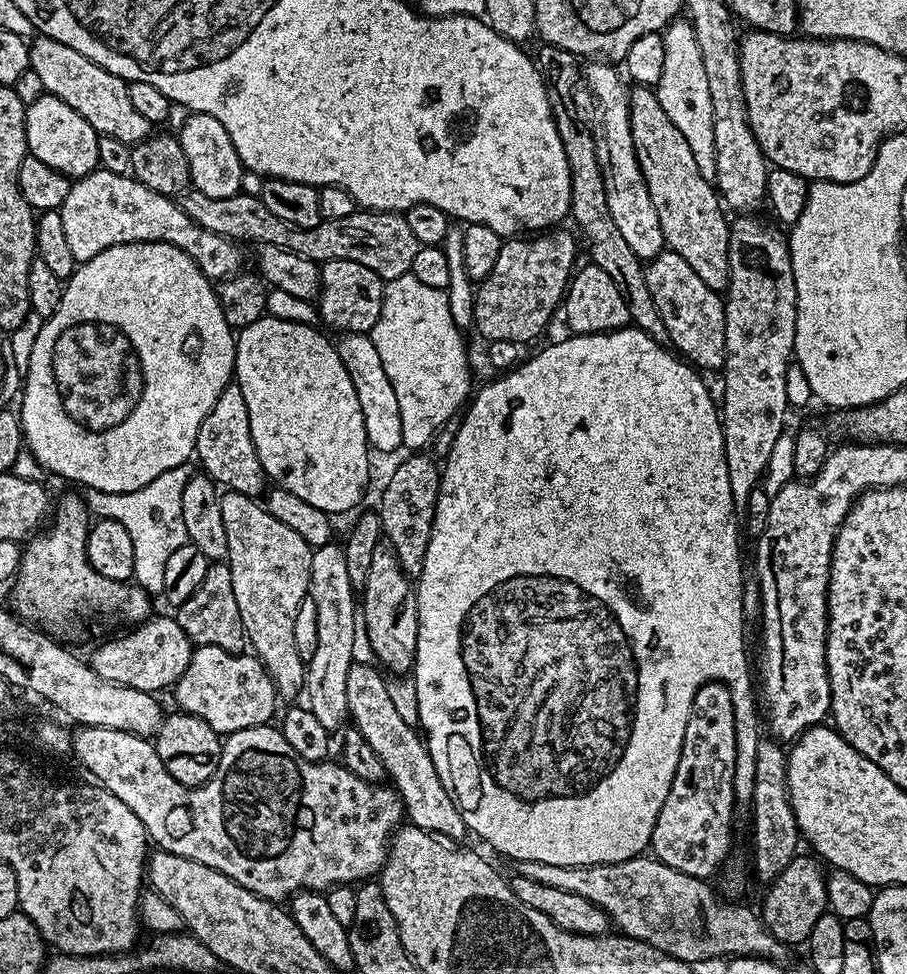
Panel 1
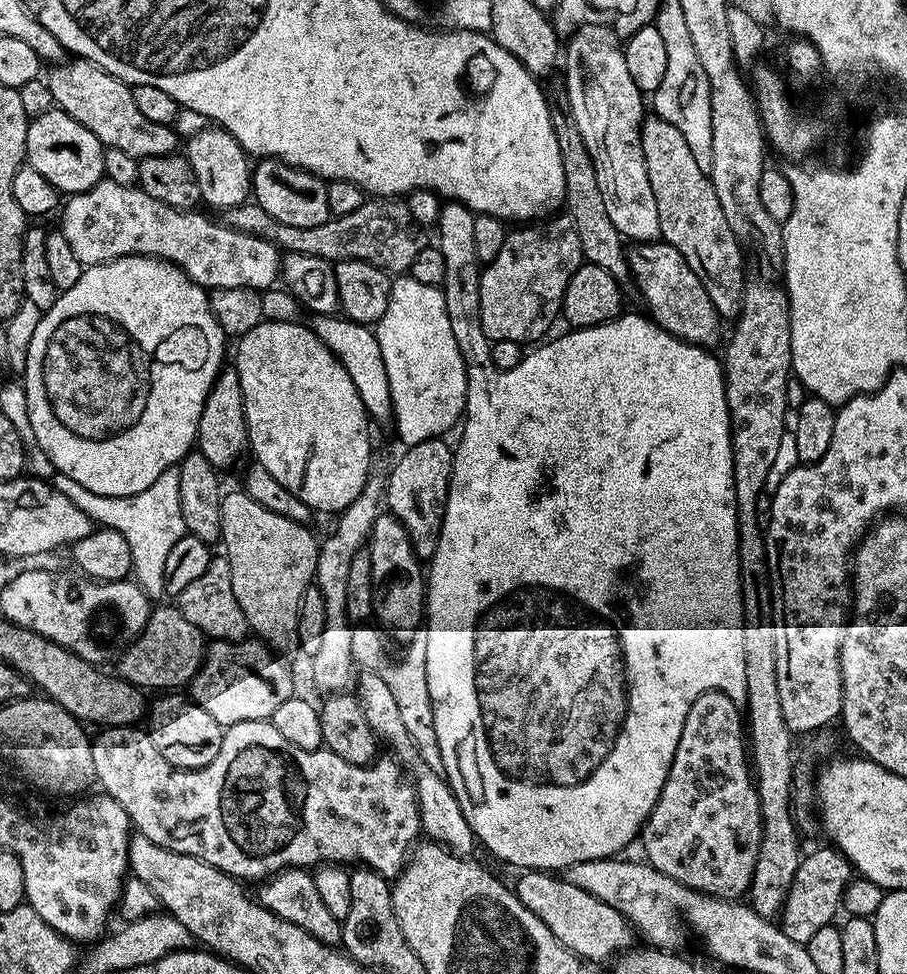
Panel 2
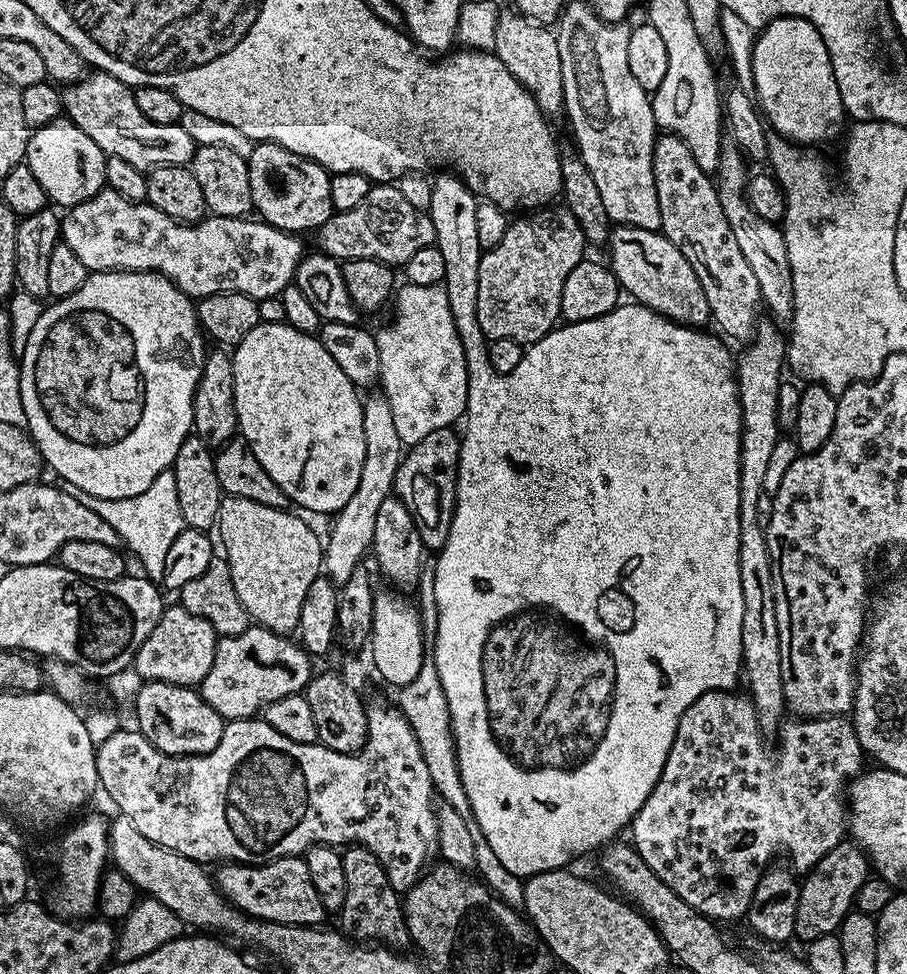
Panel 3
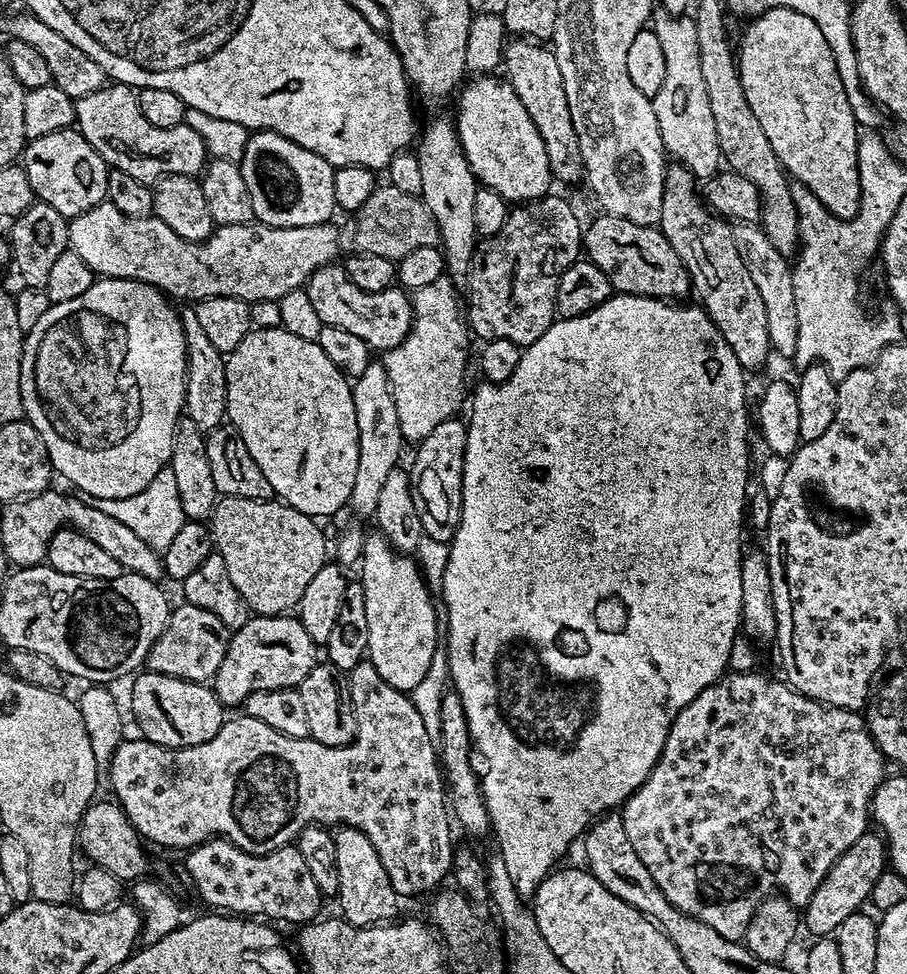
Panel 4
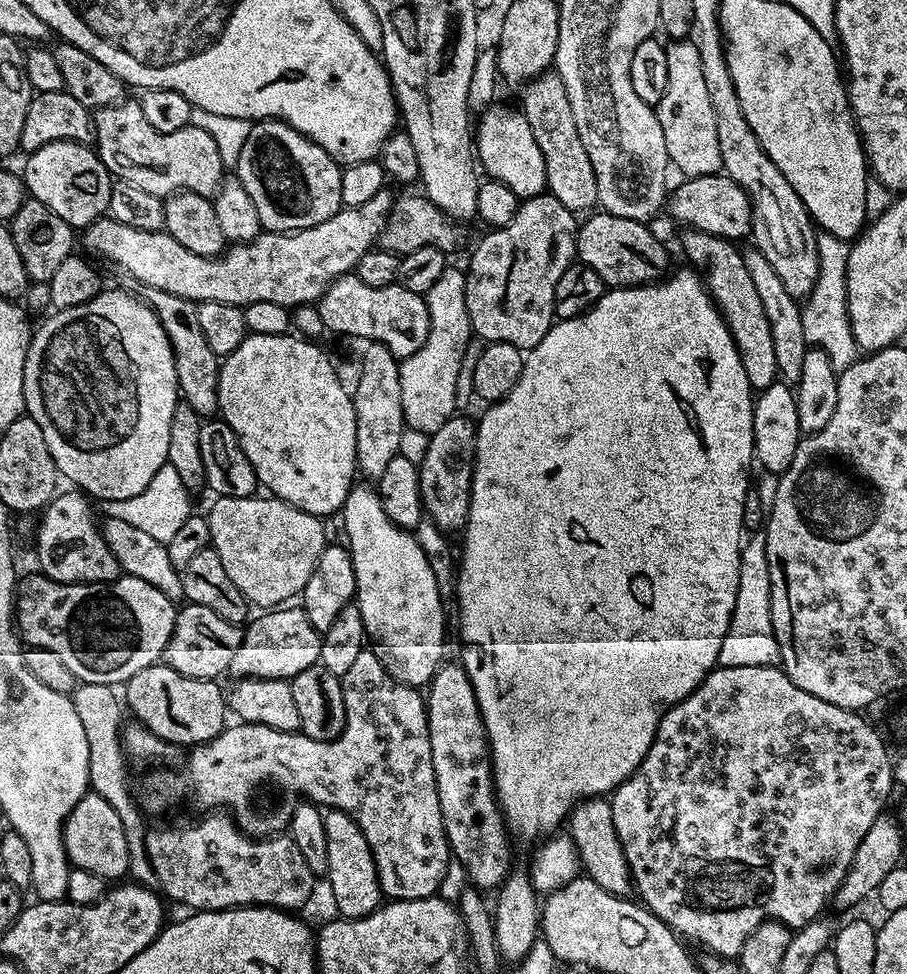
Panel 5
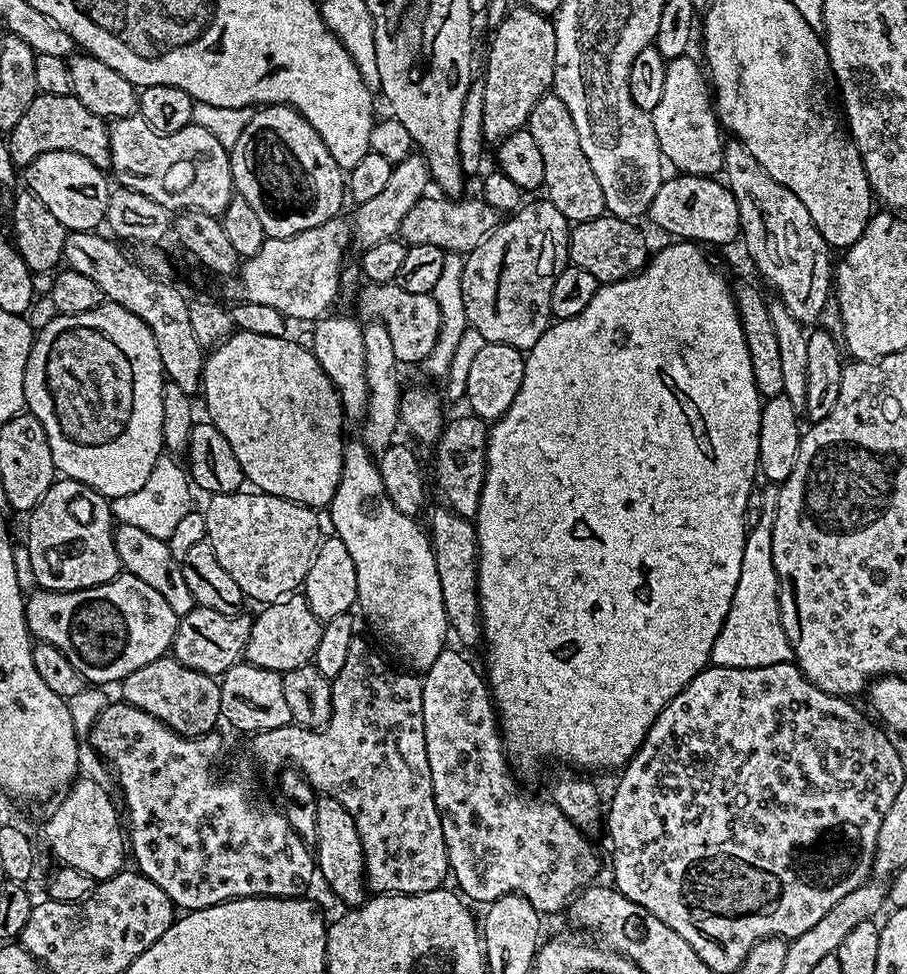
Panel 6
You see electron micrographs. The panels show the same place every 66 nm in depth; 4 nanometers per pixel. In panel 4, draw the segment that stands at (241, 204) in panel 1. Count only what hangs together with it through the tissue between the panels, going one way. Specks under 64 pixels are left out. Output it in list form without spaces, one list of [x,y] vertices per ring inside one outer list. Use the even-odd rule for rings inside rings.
[[[384,182],[366,198],[366,202],[354,213],[352,224],[352,248],[362,254],[378,254],[381,258],[390,258],[399,262],[406,254],[419,250],[422,246],[440,244],[438,222],[434,222],[434,214],[425,206],[419,196],[406,194],[406,190],[398,190],[398,186]]]

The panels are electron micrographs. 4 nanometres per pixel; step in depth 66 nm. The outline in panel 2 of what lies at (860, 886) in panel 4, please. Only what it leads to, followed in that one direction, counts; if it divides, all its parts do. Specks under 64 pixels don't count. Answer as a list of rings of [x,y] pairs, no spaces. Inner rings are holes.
[[[816,848],[800,861],[794,880],[785,896],[784,906],[778,915],[778,923],[786,938],[799,944],[807,945],[822,926],[833,923],[836,911],[841,911],[844,903],[844,891],[848,881],[853,879],[854,869],[851,862],[835,848]]]

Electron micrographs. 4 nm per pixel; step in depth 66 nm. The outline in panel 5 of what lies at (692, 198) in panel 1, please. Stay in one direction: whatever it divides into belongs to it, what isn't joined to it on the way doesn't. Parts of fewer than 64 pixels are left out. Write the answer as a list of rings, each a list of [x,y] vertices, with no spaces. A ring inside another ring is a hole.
[[[695,230],[683,233],[680,244],[684,247],[684,256],[689,265],[700,273],[708,295],[713,304],[720,309],[722,318],[734,338],[734,346],[738,350],[738,358],[742,358],[742,370],[746,370],[746,378],[753,390],[769,388],[777,383],[778,363],[774,354],[773,335],[770,334],[769,319],[766,318],[765,307],[758,295],[753,279],[743,261],[743,251],[733,241],[723,240],[720,236],[706,234]]]

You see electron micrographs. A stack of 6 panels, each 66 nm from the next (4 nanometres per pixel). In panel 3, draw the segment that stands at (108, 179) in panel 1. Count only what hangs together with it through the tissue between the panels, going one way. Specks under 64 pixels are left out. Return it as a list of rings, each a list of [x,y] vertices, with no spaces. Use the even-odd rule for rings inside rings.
[[[107,186],[94,194],[94,198],[86,198],[86,202],[78,202],[78,206],[67,209],[62,220],[62,243],[74,250],[74,255],[81,260],[82,266],[88,268],[89,273],[157,272],[193,298],[223,292],[250,295],[257,301],[279,297],[283,288],[295,281],[300,261],[306,255],[300,240],[303,239],[299,235],[284,232],[259,218],[208,214],[196,224],[183,224],[170,218],[170,214],[162,214],[162,210],[150,203],[122,198],[122,194]]]

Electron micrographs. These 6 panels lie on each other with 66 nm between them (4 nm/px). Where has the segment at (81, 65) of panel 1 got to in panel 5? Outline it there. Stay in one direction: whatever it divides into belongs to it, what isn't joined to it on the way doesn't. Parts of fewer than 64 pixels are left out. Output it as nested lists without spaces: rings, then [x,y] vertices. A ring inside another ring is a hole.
[[[128,98],[118,104],[95,109],[92,116],[92,131],[94,151],[108,167],[109,173],[115,179],[131,182],[133,186],[139,186],[149,194],[163,198],[171,196],[174,190],[187,190],[212,198],[220,189],[221,180],[225,179],[226,166],[222,162],[222,154],[218,154],[218,146],[214,146],[214,138],[210,138],[206,130],[189,126],[182,130],[174,130],[174,134],[162,134],[162,130],[154,130],[154,126],[146,122],[142,106],[135,99]]]

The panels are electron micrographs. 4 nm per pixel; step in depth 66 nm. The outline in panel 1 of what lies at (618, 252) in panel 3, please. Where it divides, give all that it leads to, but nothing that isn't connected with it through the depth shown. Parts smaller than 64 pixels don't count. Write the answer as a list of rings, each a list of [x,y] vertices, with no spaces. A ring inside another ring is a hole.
[[[671,250],[660,252],[647,261],[644,273],[646,286],[650,286],[650,294],[654,297],[654,307],[662,317],[662,326],[666,326],[667,343],[697,369],[723,369],[726,322],[721,293],[710,290],[710,286],[706,286],[706,282],[694,274],[686,258]]]

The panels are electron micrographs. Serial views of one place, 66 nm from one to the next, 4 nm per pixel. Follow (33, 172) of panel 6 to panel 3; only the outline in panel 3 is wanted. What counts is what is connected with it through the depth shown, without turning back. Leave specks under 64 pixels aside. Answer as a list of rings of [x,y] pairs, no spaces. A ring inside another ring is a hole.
[[[57,118],[46,126],[35,129],[29,135],[25,161],[34,170],[34,178],[46,190],[49,201],[53,205],[61,204],[64,210],[78,206],[78,202],[86,202],[86,198],[94,198],[106,187],[104,182],[105,154],[90,138],[90,134],[82,134],[78,126],[74,126],[67,118]]]

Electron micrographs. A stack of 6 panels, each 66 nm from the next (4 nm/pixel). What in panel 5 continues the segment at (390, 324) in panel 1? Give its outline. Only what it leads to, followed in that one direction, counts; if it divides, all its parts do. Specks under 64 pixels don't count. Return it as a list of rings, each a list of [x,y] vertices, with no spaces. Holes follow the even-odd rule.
[[[450,266],[430,286],[426,294],[430,314],[430,334],[422,350],[410,354],[410,358],[400,361],[400,381],[402,382],[402,410],[404,422],[409,429],[423,434],[437,432],[457,411],[456,391],[460,388],[460,371],[464,368],[464,355],[468,343],[474,340],[470,314],[466,310],[465,273]]]

